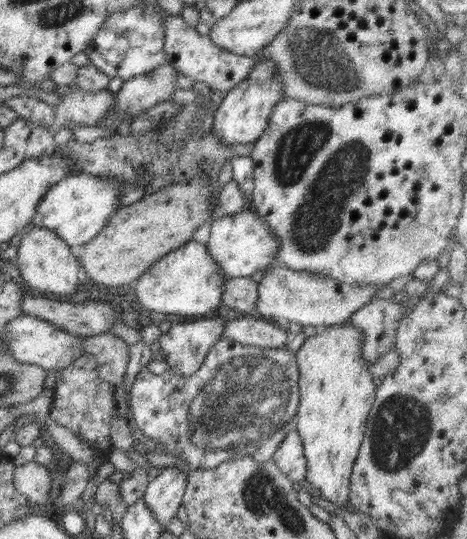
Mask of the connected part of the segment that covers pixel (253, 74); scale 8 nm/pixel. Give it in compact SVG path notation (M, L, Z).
M257 54L252 58L255 64L248 77L227 91L215 112L212 129L224 144L254 144L267 129L276 104L285 97L275 61L269 60L262 54Z

